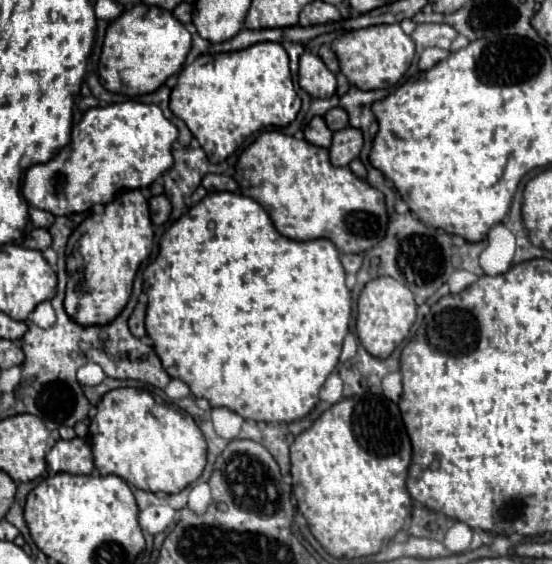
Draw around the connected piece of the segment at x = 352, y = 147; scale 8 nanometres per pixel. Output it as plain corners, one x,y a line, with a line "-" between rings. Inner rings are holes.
343,128
333,134
333,144
329,148
333,166
349,166
351,160
355,160
363,146
363,134
357,128

